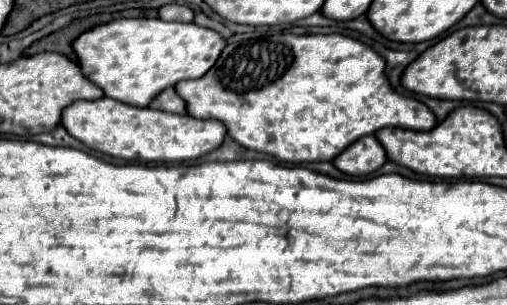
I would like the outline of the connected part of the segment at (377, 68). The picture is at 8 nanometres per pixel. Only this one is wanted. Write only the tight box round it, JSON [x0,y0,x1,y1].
[175,33,437,163]

